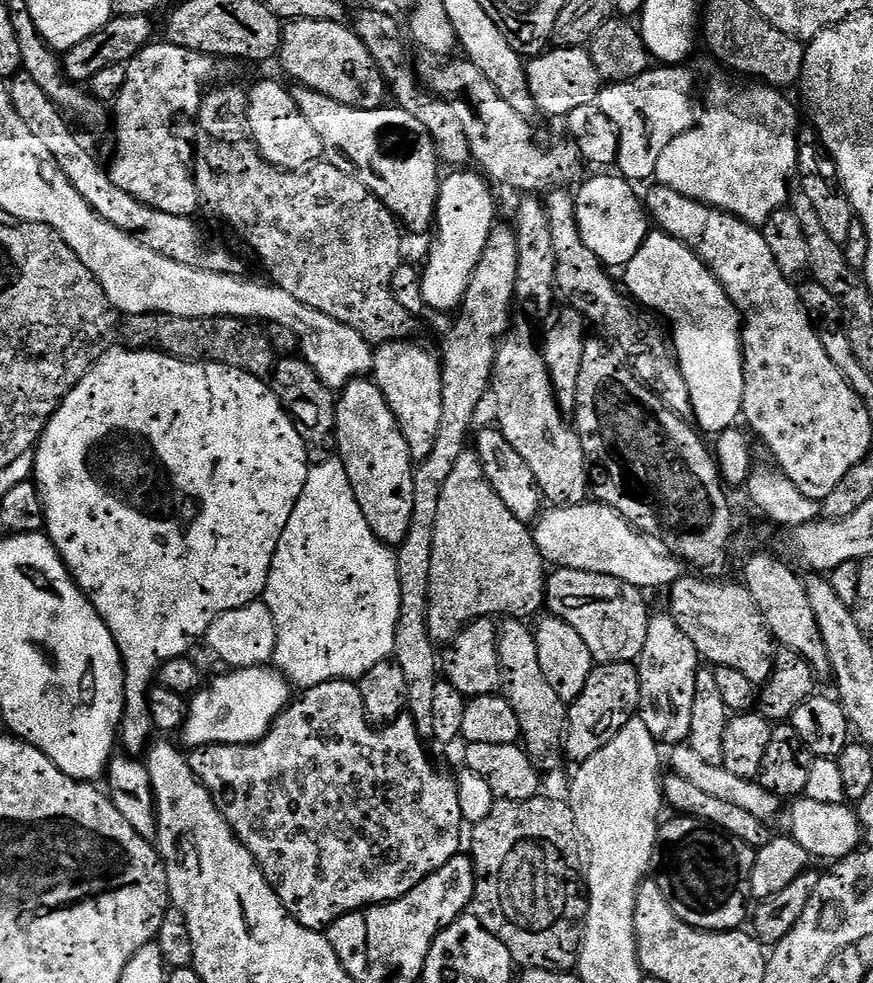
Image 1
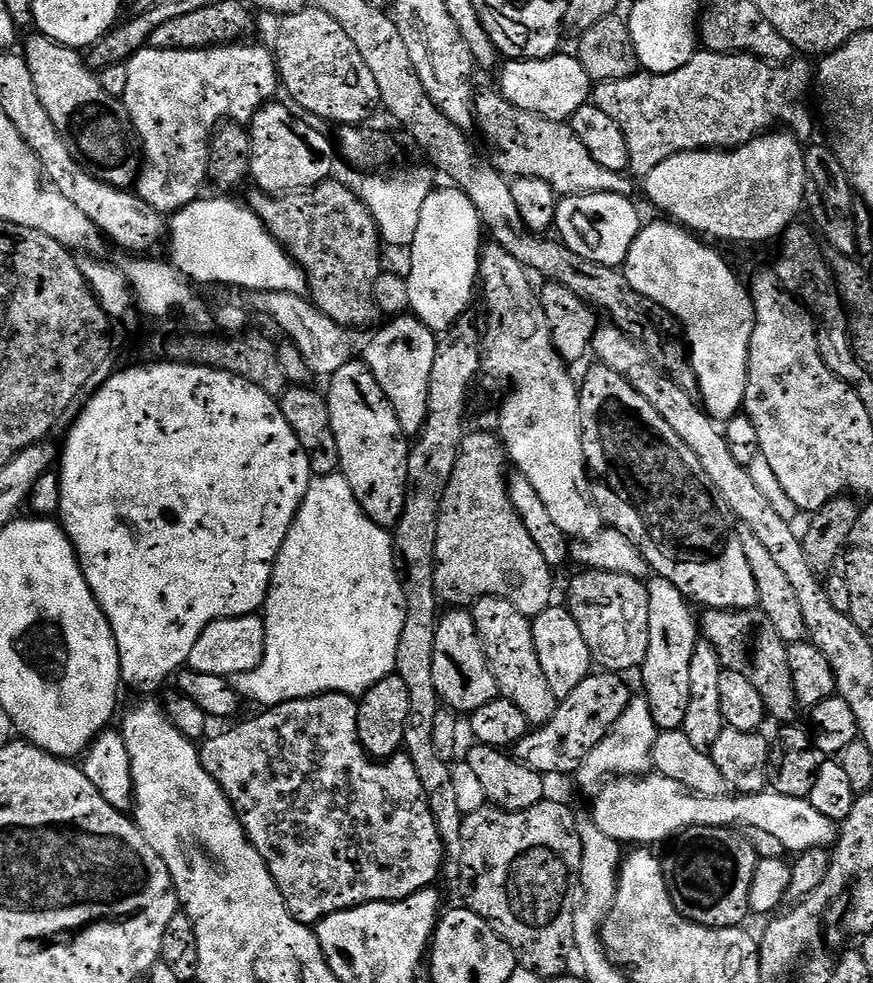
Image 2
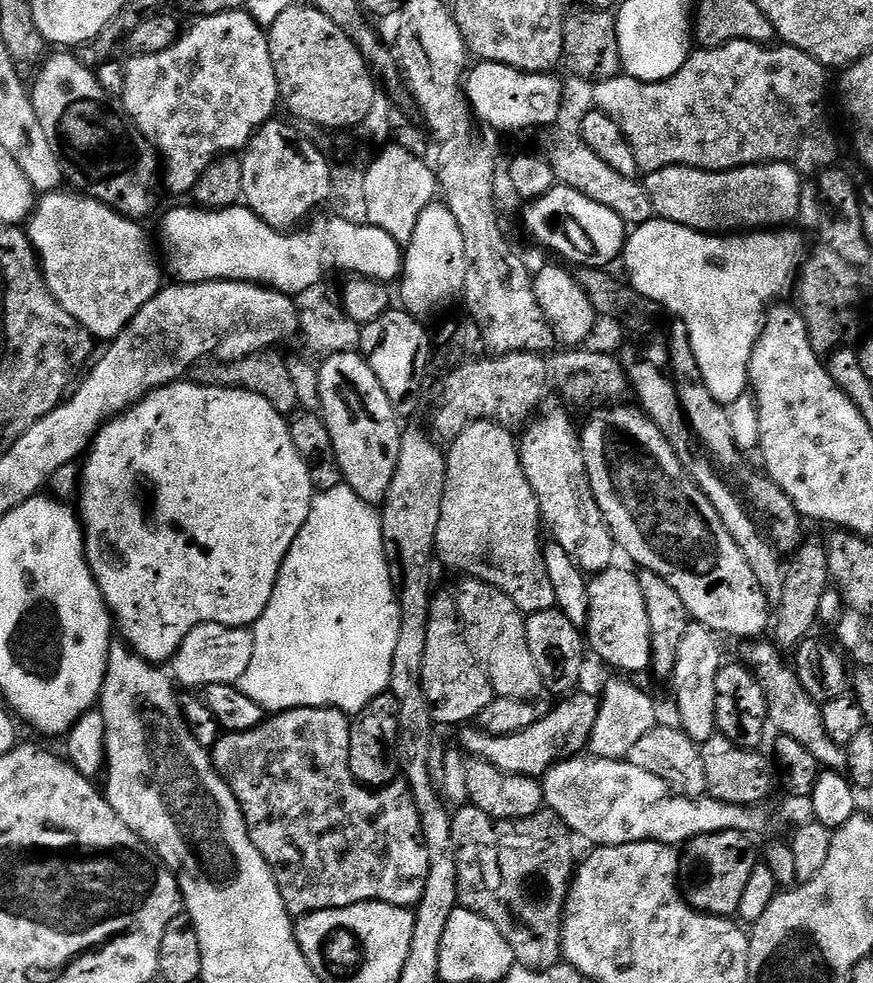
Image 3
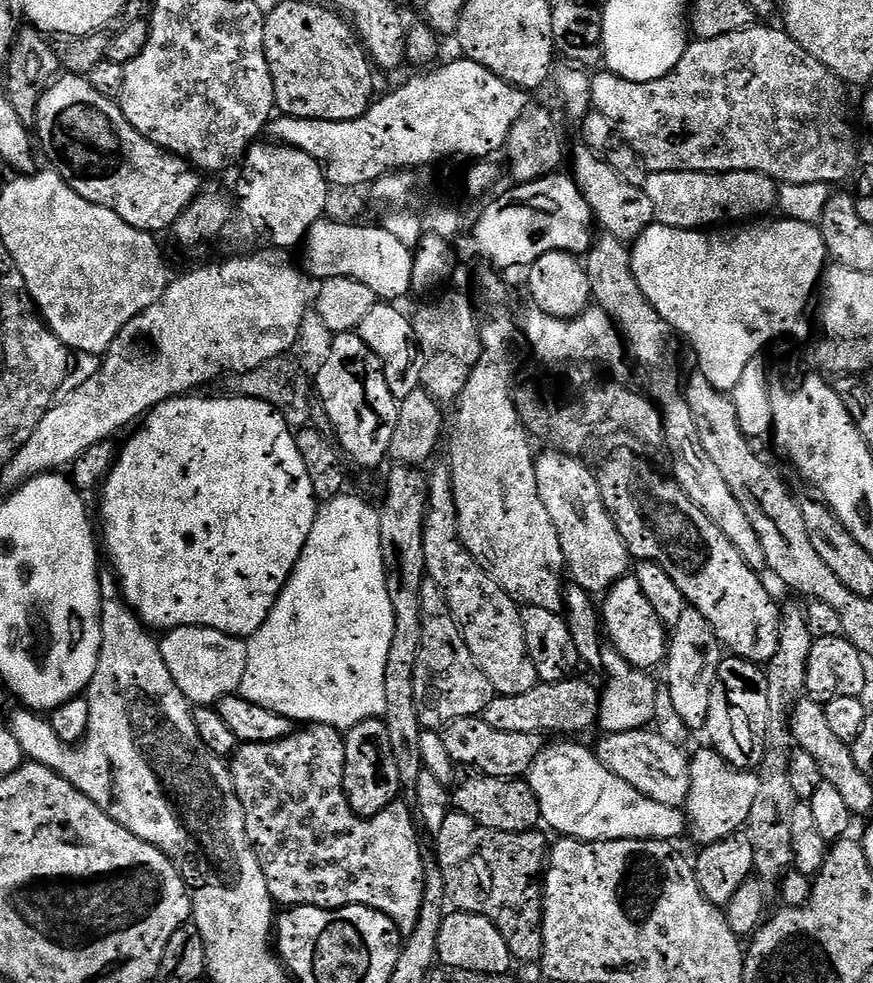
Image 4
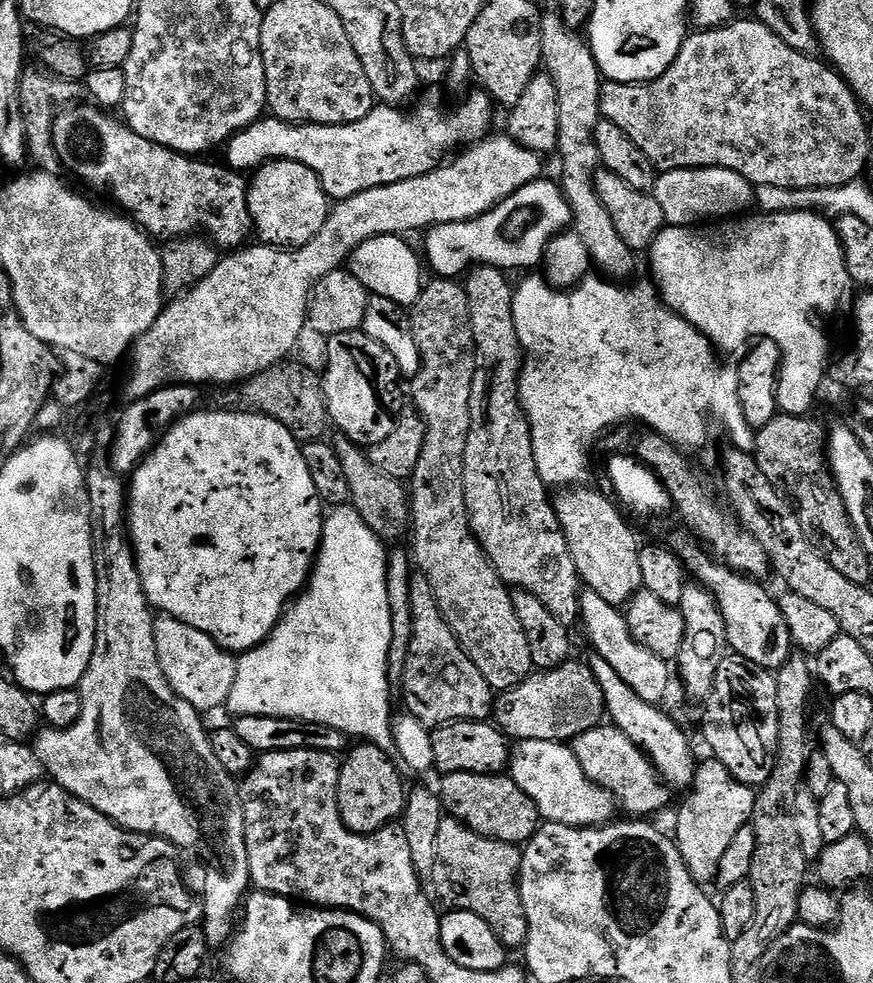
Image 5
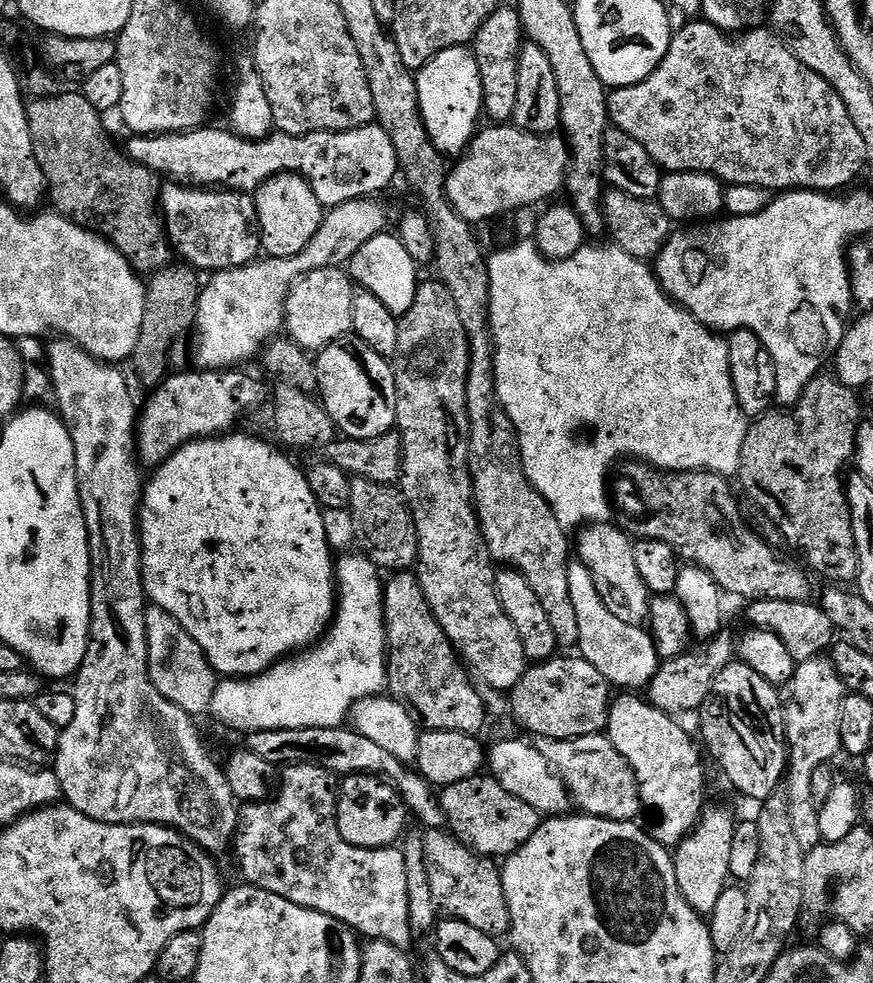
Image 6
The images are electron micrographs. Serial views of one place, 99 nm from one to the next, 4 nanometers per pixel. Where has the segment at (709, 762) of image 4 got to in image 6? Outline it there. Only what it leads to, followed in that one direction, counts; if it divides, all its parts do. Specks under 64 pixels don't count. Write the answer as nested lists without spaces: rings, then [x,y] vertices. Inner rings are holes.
[[[705,807],[692,833],[674,849],[678,890],[695,912],[710,914],[722,890],[730,884],[730,842],[734,842],[737,821],[726,809]]]

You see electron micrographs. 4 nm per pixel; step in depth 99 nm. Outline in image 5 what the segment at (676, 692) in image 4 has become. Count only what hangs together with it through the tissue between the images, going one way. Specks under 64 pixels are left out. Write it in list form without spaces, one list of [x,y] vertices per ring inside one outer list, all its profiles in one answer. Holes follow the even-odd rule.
[[[692,582],[682,590],[682,602],[678,606],[684,619],[684,633],[682,634],[682,646],[680,653],[676,655],[675,667],[680,667],[680,680],[684,683],[684,692],[692,700],[707,701],[708,695],[712,693],[714,678],[718,674],[718,666],[726,659],[726,645],[728,635],[726,634],[726,622],[720,609],[720,604],[712,596],[707,588]]]

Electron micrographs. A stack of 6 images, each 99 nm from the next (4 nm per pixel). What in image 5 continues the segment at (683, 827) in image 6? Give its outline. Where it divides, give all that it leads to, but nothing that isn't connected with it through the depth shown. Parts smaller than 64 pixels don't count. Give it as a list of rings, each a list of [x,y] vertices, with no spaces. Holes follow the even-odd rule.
[[[595,654],[589,656],[586,663],[604,695],[606,716],[611,727],[616,728],[626,738],[630,738],[630,742],[634,742],[634,746],[652,761],[661,780],[668,785],[669,789],[687,790],[691,788],[698,760],[692,757],[692,748],[688,745],[687,734],[663,712],[663,707],[638,698],[638,694],[634,694],[634,690],[630,690],[630,686],[626,686],[626,682],[618,678],[610,662],[606,662],[604,658]]]

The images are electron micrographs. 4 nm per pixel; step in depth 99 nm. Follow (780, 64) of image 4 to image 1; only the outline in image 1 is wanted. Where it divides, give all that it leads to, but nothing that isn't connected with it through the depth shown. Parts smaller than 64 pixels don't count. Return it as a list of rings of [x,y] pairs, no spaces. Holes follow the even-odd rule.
[[[652,66],[638,78],[601,87],[598,103],[620,135],[616,155],[619,175],[629,182],[655,177],[662,150],[697,123],[698,104],[692,101],[695,92],[696,80],[688,66]]]

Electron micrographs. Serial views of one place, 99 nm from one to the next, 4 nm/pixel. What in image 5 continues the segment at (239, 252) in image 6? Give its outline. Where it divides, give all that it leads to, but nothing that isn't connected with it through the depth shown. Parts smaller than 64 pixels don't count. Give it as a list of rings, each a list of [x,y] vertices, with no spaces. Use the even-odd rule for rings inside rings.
[[[88,102],[65,107],[63,111],[56,113],[54,150],[58,150],[58,158],[65,173],[73,172],[78,179],[85,180],[96,188],[109,188],[109,194],[116,199],[115,207],[131,217],[149,237],[164,236],[165,241],[170,241],[199,232],[209,232],[204,234],[210,237],[211,243],[217,249],[239,250],[245,247],[247,240],[244,239],[248,232],[250,236],[253,226],[252,215],[248,209],[249,181],[241,173],[224,166],[219,168],[216,164],[203,164],[200,161],[203,159],[189,158],[182,152],[164,148],[160,144],[151,144],[149,140],[132,131],[127,124],[117,117],[116,121],[112,116],[115,115]]]

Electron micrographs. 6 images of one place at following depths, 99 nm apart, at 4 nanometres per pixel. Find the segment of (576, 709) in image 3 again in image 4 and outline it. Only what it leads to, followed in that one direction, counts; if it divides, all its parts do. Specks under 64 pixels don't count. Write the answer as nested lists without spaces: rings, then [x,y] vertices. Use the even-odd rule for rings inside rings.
[[[480,716],[458,718],[450,722],[442,732],[446,752],[453,765],[461,764],[464,770],[475,770],[482,776],[514,780],[531,770],[531,764],[545,748],[546,740],[539,732],[534,734],[506,734],[494,730]]]

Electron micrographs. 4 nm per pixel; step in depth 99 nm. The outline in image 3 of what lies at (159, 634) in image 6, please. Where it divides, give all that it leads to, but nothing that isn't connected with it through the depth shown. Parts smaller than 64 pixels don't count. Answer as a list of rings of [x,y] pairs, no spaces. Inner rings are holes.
[[[199,624],[180,643],[180,649],[171,661],[170,668],[173,668],[171,671],[175,679],[181,685],[184,683],[188,690],[204,690],[209,684],[236,684],[242,674],[246,674],[246,666],[250,666],[253,650],[252,634],[247,627],[227,628],[224,624]]]

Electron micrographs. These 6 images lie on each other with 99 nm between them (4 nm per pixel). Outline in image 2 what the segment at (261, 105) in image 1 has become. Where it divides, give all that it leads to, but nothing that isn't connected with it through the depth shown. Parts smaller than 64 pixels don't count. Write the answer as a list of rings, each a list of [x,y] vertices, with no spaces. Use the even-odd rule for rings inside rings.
[[[269,102],[250,116],[252,128],[247,129],[247,134],[248,141],[252,143],[251,183],[256,183],[259,191],[269,194],[298,192],[315,184],[323,184],[333,175],[332,167],[338,161],[333,141],[331,144],[318,129],[311,128],[307,119],[299,120],[287,103],[276,103]]]

